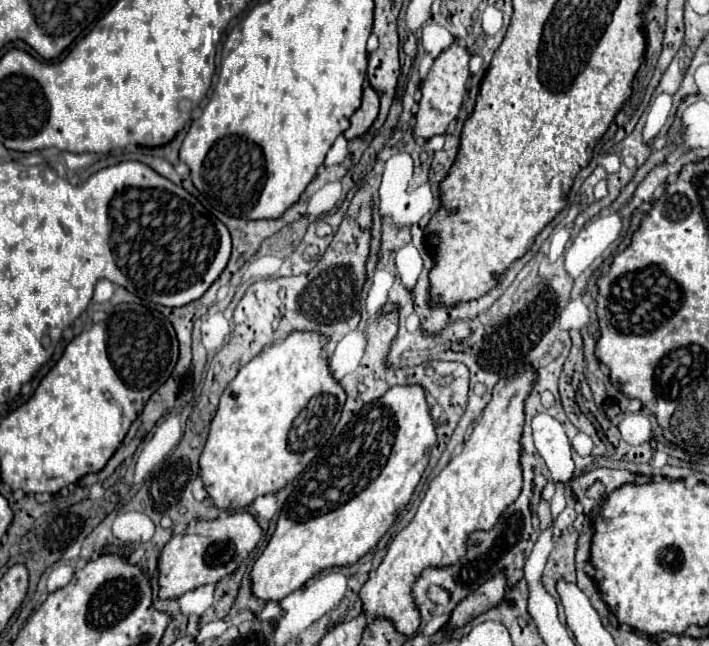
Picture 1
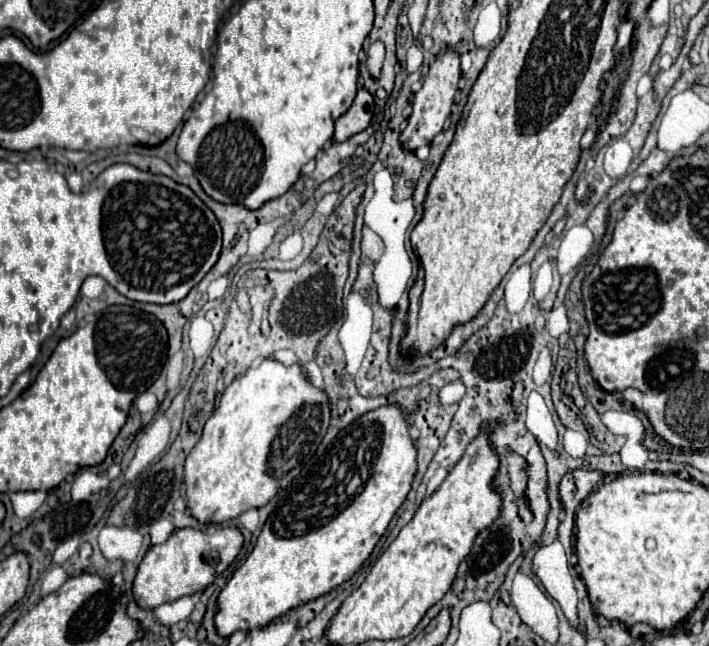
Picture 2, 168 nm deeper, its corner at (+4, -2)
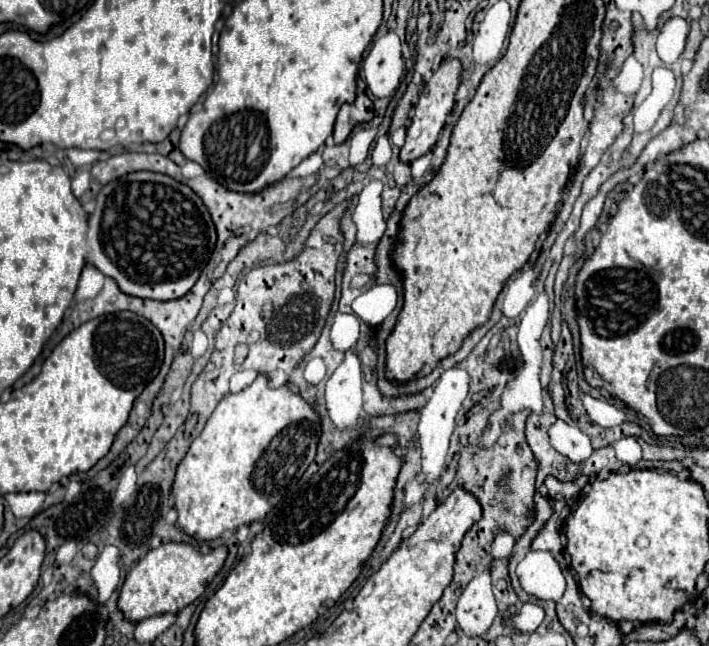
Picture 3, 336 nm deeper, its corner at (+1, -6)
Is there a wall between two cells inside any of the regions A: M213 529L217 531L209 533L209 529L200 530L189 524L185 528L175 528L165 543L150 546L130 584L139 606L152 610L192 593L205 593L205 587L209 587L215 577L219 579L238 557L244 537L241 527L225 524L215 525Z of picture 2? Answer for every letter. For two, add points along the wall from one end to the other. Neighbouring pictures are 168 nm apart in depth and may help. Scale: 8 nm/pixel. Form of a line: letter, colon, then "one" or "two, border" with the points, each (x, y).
A: one

